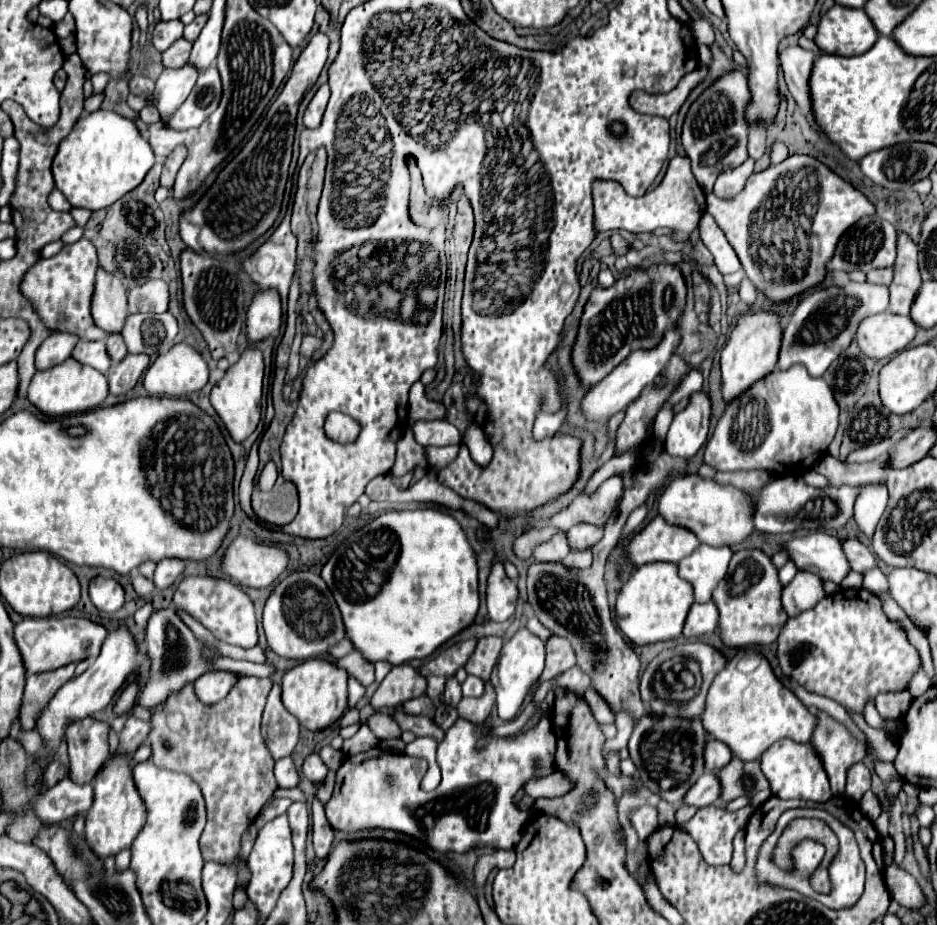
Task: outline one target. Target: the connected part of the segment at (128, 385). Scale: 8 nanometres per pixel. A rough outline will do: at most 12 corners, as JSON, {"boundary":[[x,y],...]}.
{"boundary":[[126,354],[108,372],[110,394],[132,390],[146,354]]}

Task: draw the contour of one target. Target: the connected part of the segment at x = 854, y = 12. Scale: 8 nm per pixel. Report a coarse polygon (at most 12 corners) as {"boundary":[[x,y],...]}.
{"boundary":[[834,4],[816,44],[826,54],[860,56],[878,40],[864,10]]}

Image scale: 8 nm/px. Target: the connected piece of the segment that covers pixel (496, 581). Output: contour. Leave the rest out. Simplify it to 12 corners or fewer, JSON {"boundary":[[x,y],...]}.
{"boundary":[[494,560],[486,586],[490,620],[514,614],[516,584]]}

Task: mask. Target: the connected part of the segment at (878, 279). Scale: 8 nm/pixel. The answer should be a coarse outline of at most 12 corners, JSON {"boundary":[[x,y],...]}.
{"boundary":[[892,268],[870,270],[866,282],[888,286],[892,280]]}

